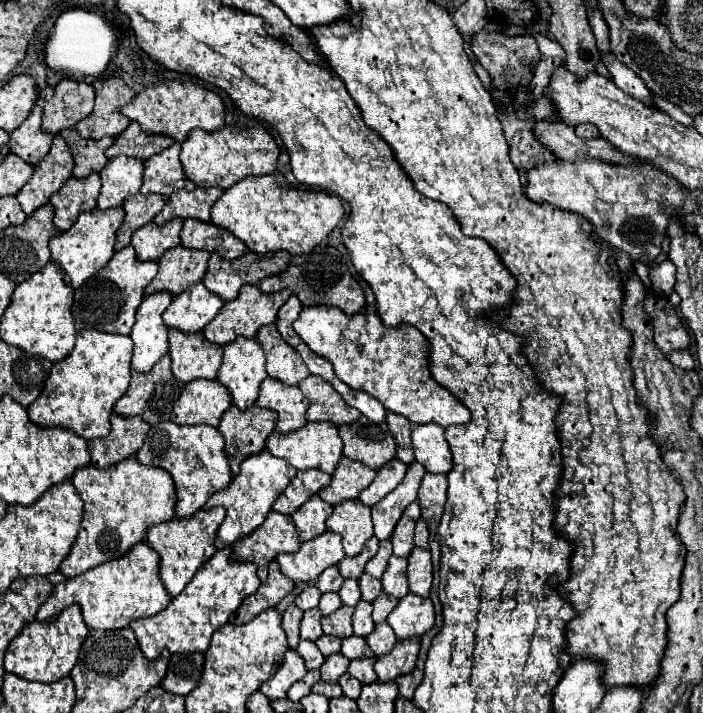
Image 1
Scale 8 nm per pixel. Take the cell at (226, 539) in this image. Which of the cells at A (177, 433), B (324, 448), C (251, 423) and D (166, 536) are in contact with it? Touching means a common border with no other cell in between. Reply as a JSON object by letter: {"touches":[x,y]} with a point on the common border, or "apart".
{"A":{"touches":[217,491]},"B":{"touches":[281,458]},"C":{"touches":[246,458]},"D":{"touches":[221,521]}}

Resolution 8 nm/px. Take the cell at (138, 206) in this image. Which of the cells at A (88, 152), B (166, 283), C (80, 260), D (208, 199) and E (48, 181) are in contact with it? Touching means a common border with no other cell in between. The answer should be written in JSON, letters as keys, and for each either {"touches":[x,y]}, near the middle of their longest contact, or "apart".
{"A":"apart","B":"apart","C":{"touches":[119,228]},"D":{"touches":[160,210]},"E":"apart"}

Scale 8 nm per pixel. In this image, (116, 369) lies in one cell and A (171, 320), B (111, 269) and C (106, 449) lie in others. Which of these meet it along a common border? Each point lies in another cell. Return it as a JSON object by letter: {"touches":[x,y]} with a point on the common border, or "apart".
{"A":"apart","B":{"touches":[104,332]},"C":{"touches":[109,430]}}

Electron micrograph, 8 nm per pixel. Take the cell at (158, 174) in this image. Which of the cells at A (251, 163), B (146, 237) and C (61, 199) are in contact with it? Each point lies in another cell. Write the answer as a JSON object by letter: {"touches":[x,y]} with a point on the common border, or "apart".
{"A":{"touches":[181,163]},"B":"apart","C":"apart"}

